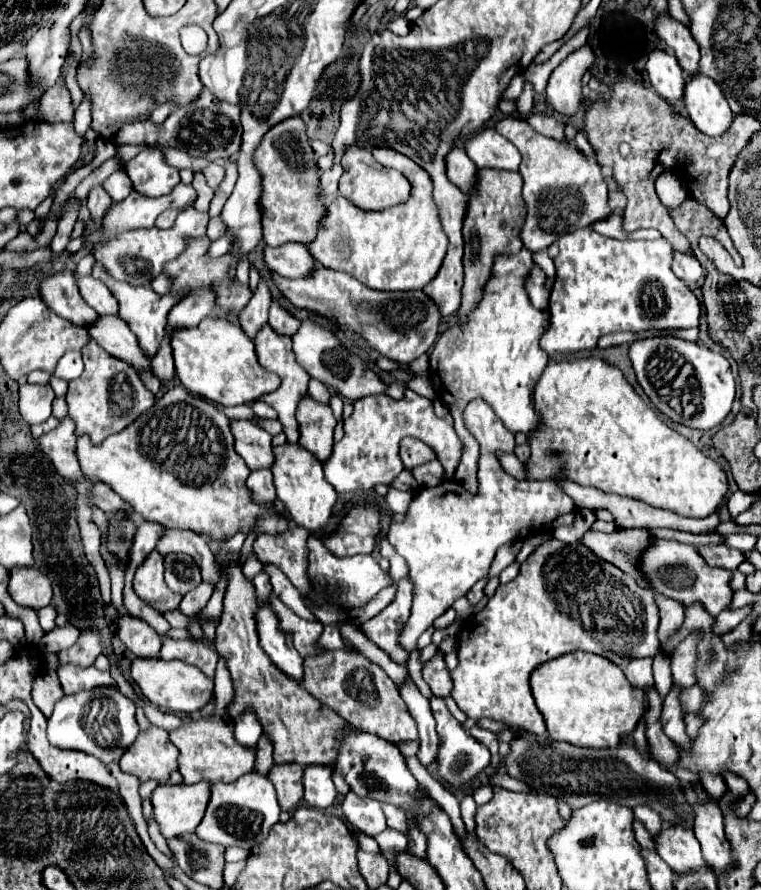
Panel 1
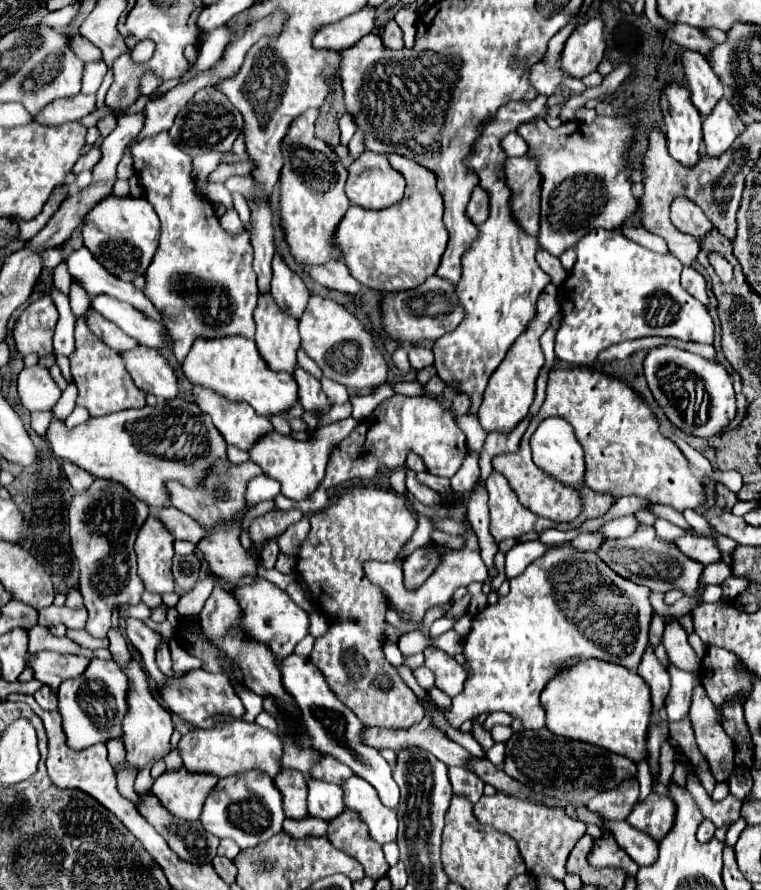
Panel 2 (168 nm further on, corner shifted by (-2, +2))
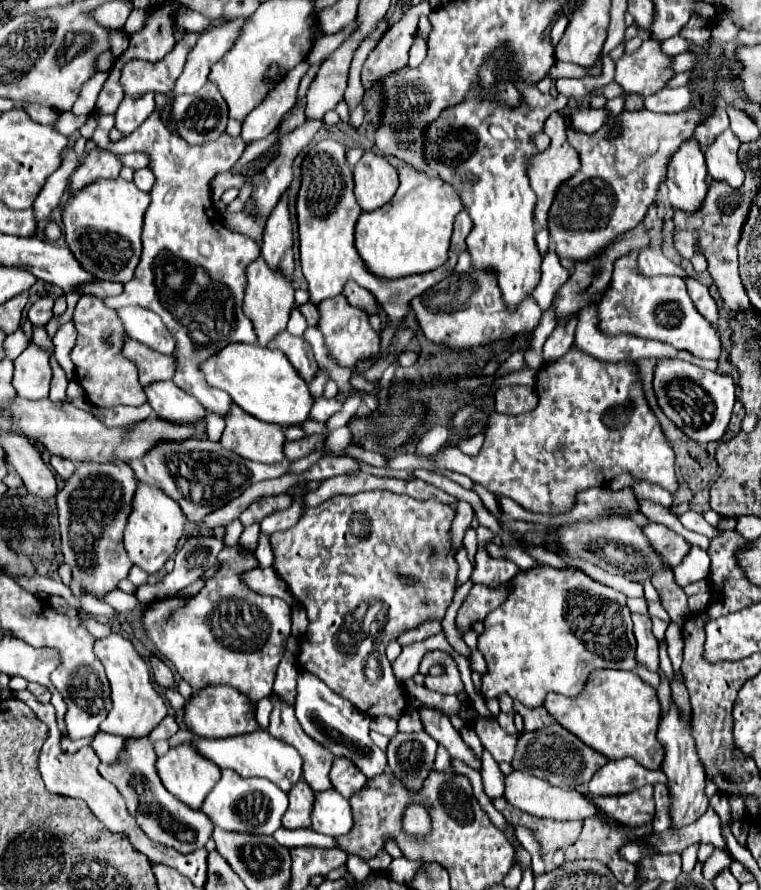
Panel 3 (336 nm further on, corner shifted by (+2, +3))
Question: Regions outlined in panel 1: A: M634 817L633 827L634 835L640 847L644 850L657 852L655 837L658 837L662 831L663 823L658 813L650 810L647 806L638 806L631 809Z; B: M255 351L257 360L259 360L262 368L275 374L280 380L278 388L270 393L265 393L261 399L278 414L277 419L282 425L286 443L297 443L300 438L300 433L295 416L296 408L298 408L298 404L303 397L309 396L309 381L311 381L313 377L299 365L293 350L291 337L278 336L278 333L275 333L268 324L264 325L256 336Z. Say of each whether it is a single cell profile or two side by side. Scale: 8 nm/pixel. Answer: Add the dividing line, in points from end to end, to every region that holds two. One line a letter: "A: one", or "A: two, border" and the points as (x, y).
A: two, border (634, 819), (645, 828), (653, 838)
B: one

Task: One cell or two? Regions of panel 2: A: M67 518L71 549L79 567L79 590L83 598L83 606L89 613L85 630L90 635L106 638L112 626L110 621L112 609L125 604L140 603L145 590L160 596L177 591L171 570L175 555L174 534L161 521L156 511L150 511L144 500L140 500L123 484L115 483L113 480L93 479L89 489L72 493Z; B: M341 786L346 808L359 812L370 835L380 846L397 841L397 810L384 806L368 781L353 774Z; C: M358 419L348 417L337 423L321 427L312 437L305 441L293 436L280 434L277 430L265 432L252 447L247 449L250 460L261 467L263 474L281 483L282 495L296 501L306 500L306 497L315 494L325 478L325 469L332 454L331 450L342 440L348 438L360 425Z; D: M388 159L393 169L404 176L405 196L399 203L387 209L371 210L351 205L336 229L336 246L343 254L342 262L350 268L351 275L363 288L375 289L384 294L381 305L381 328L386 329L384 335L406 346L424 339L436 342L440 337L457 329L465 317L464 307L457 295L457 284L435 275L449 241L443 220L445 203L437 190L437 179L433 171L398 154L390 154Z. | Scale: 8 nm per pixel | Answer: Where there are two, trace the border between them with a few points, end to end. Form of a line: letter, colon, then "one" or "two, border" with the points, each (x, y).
A: two, border (150, 511), (139, 527), (133, 542), (133, 550), (136, 556), (136, 571), (145, 589)
B: one
C: one
D: two, border (434, 275), (429, 275), (410, 289), (384, 294)

